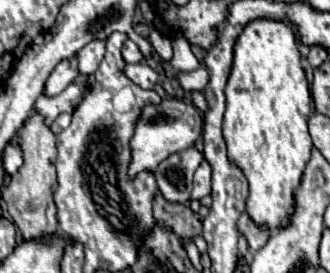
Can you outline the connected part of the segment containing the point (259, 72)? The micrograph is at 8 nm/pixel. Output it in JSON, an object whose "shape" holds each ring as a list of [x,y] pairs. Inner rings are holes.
{"shape":[[[274,19],[250,21],[234,45],[222,129],[228,157],[242,169],[250,183],[246,211],[256,223],[268,229],[286,225],[292,213],[292,193],[312,151],[306,131],[308,113],[310,89],[300,63],[294,27]]]}

